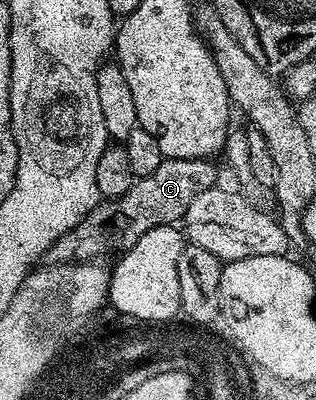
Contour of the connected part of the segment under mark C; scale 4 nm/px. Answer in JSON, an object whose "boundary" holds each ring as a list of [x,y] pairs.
{"boundary":[[[165,158],[150,176],[137,178],[134,185],[121,198],[101,201],[82,219],[77,228],[112,228],[112,247],[123,252],[130,249],[150,228],[170,226],[179,223],[188,207],[202,192],[215,187],[215,161],[207,158]]]}

